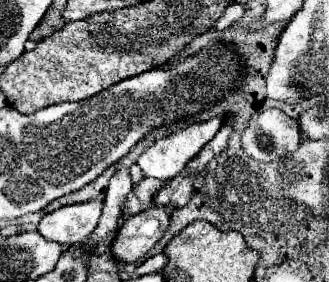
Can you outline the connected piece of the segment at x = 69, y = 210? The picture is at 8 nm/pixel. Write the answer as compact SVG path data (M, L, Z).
M78 203L66 205L50 215L44 215L38 231L48 239L60 245L80 245L96 227L102 215L102 203Z

